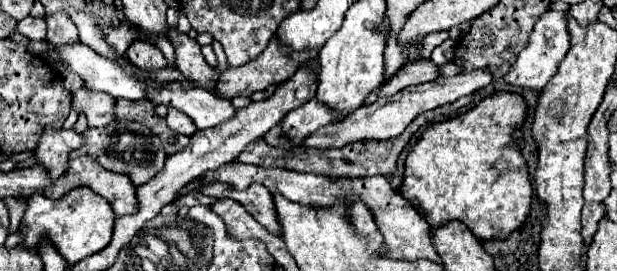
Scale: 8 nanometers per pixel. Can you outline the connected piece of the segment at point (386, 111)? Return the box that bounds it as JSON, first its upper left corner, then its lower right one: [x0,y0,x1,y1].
[302,69,492,149]

